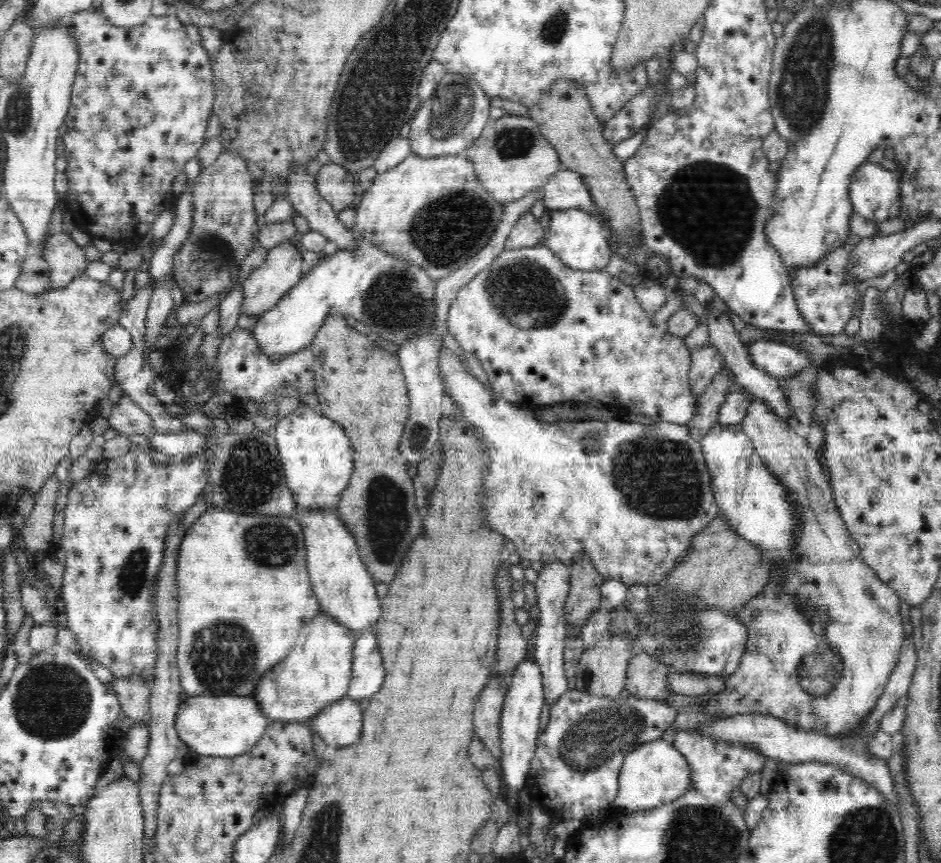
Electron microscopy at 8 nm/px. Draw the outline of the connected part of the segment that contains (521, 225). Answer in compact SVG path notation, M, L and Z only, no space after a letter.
M530 211L517 218L516 224L505 240L504 249L532 248L540 245L544 238L544 229L541 219L537 219Z

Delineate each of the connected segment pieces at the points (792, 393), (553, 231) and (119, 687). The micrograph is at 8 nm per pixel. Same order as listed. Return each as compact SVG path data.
M810 364L799 373L781 380L785 397L787 398L791 414L798 421L798 426L805 432L812 425L811 412L813 405L813 380L816 377L816 365Z
M571 208L567 211L552 211L549 229L545 234L546 246L570 268L581 271L602 271L607 266L612 251L609 247L608 232L597 222L596 215L590 211Z
M128 676L128 678L115 678L112 689L116 693L120 706L125 714L134 722L148 725L150 722L149 700L151 690L147 678L141 676Z

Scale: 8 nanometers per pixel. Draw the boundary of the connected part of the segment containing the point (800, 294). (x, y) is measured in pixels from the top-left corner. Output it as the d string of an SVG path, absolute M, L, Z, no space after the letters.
M850 231L846 238L846 242L822 260L815 266L808 267L806 270L796 272L794 279L790 279L792 293L795 293L796 305L799 306L800 312L803 314L808 325L812 326L814 334L828 336L828 334L840 334L845 332L846 324L851 318L855 318L858 314L857 304L860 303L856 286L861 282L858 279L848 281L848 266L850 266L850 256L852 250L856 248L860 238L857 238Z

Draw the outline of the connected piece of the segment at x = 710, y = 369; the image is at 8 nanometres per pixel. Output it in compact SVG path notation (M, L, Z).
M706 343L702 348L691 352L691 368L689 370L689 391L699 399L704 388L710 386L714 376L723 368L720 353L712 344Z

